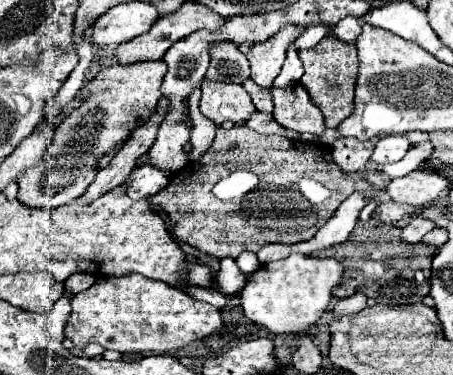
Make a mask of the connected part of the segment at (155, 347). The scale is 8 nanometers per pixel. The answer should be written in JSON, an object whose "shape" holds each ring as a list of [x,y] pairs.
{"shape":[[[128,274],[98,280],[88,290],[76,294],[72,298],[72,314],[68,318],[66,336],[78,348],[84,348],[88,342],[96,342],[102,348],[116,352],[166,354],[168,350],[184,348],[194,340],[206,338],[220,328],[222,318],[218,308],[188,296],[166,282]]]}

